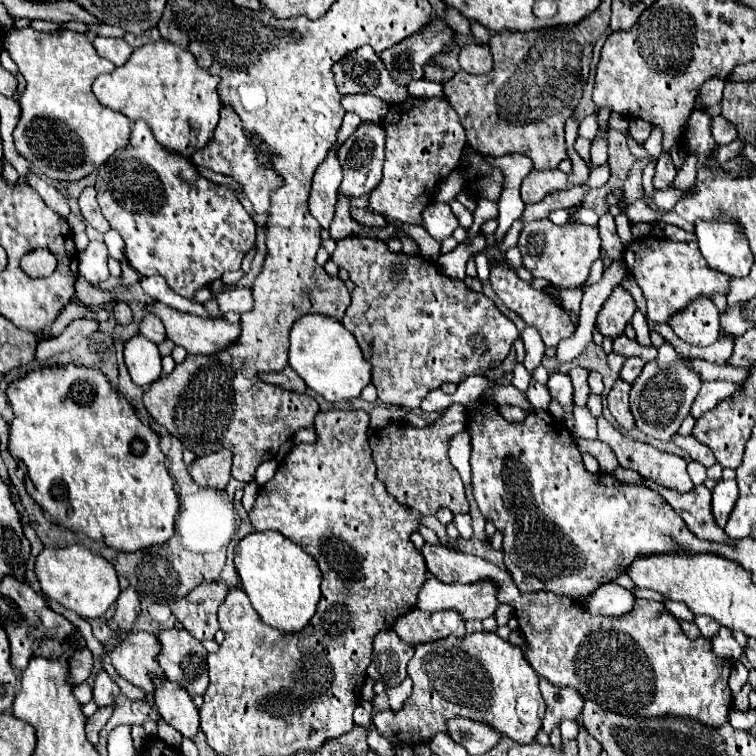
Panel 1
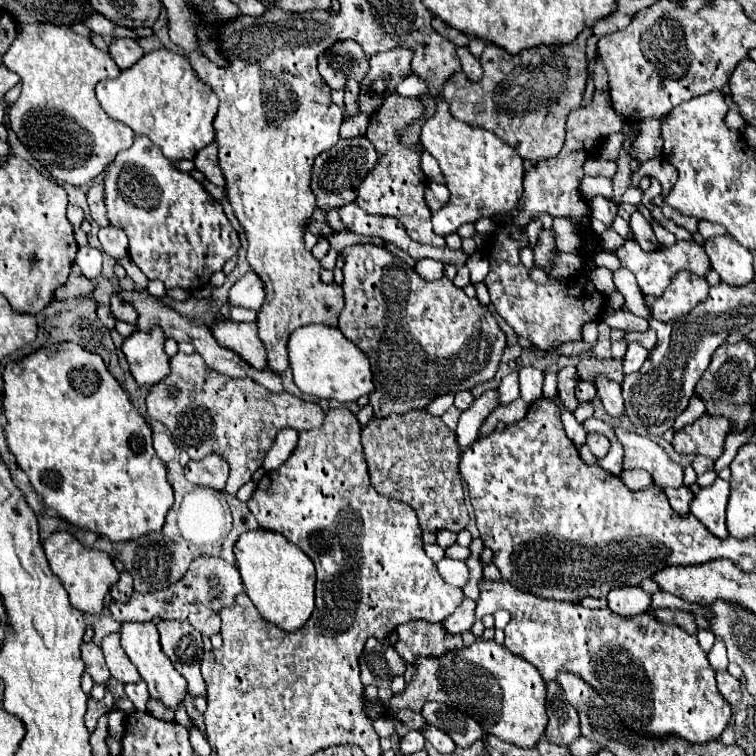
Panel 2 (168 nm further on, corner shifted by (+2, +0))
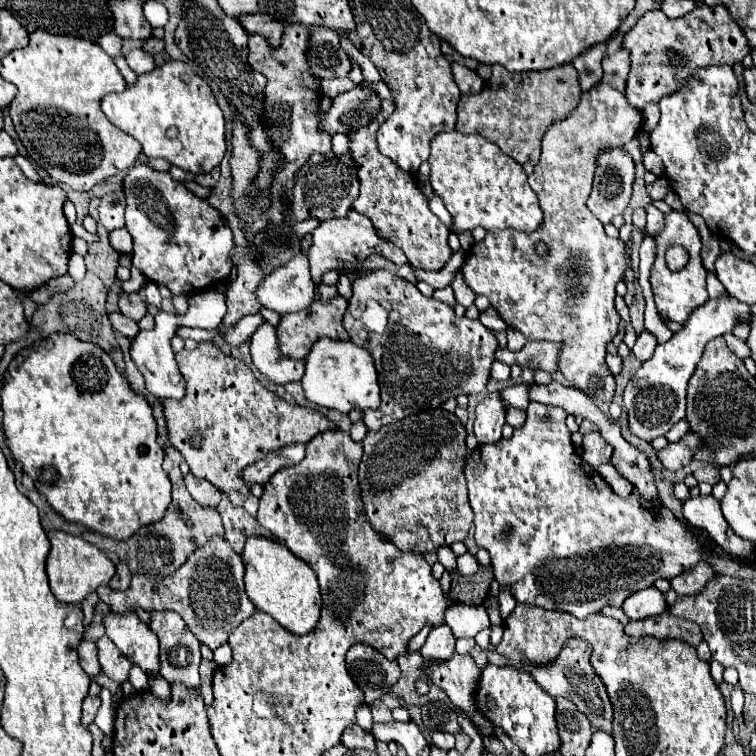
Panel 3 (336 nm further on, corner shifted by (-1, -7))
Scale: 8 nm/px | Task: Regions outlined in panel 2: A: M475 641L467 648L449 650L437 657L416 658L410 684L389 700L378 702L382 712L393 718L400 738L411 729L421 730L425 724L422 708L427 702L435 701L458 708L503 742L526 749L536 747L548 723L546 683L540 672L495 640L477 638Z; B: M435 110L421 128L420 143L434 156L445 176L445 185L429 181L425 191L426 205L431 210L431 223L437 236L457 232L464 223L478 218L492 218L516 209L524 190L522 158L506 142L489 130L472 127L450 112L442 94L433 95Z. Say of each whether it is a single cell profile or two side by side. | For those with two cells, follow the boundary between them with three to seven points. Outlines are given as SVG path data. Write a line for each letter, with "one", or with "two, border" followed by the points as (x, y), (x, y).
A: two, border (420, 713), (410, 709), (402, 709), (394, 718)
B: two, border (445, 184), (449, 195), (448, 203), (440, 209), (431, 211)

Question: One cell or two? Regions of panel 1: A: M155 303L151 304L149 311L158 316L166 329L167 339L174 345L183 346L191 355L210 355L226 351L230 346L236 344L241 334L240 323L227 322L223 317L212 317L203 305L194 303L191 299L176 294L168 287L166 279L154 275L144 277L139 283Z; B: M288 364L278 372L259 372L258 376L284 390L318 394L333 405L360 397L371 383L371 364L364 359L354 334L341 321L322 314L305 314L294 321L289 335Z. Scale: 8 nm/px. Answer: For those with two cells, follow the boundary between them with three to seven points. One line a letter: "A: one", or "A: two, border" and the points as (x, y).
A: two, border (155, 302), (165, 303), (175, 309), (200, 316), (211, 316)
B: two, border (289, 364), (305, 384), (308, 391)

